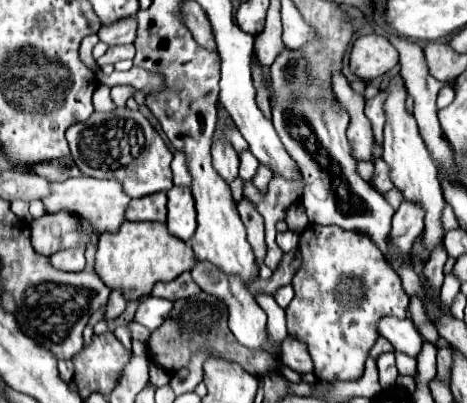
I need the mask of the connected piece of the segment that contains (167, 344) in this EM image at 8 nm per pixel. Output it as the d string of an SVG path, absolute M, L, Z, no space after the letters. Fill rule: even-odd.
M203 291L197 293L195 297L177 299L173 303L169 317L163 321L159 329L151 333L147 349L149 349L149 361L167 373L185 367L191 361L191 357L201 349L207 349L211 357L221 357L225 361L241 365L247 373L255 377L263 375L269 367L273 367L273 359L269 359L269 355L265 355L263 351L249 351L247 347L239 347L239 343L233 339L233 333L229 331L227 305L223 301L219 303L215 295L207 295Z

